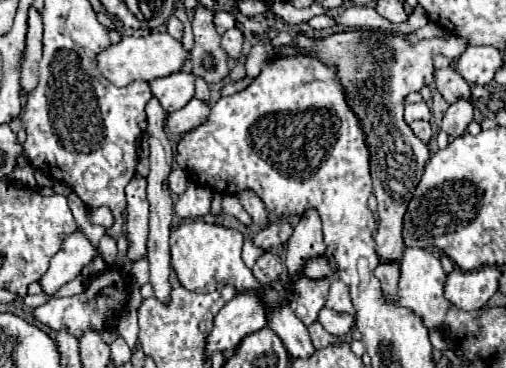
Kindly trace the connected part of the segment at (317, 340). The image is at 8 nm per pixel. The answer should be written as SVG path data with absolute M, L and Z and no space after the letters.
M319 323L309 325L307 331L309 331L311 343L313 343L315 349L323 349L323 347L327 347L327 345L339 345L339 343L341 343L341 339L337 339L337 337L331 335L331 333L327 333Z

